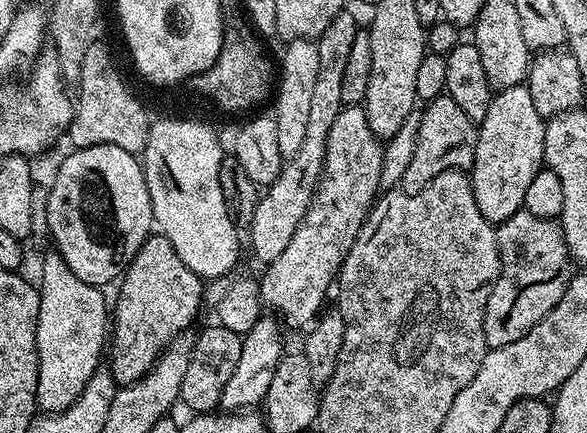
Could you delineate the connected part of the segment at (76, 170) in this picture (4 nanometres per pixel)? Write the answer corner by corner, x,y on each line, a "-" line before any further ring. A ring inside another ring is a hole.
95,145
94,147
78,147
70,150
70,155
57,167
57,176
51,179
50,200
47,201
47,225
49,226
49,237
52,246
67,261
67,269
75,273
75,277
80,277
82,281
87,281
91,285
104,288
105,283
120,280
125,274
125,268
132,261
137,250
145,244
151,232
154,230
153,210
151,209
151,193
147,189
145,180
145,168
142,160
136,155
127,153
127,149
119,149
119,145

